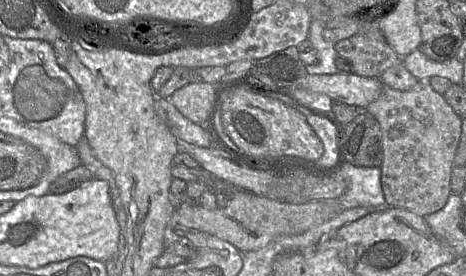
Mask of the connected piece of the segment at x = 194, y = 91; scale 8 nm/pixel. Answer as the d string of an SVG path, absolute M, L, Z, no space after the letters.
M207 82L188 83L167 99L186 118L199 125L205 125L214 107L217 90L215 85Z

